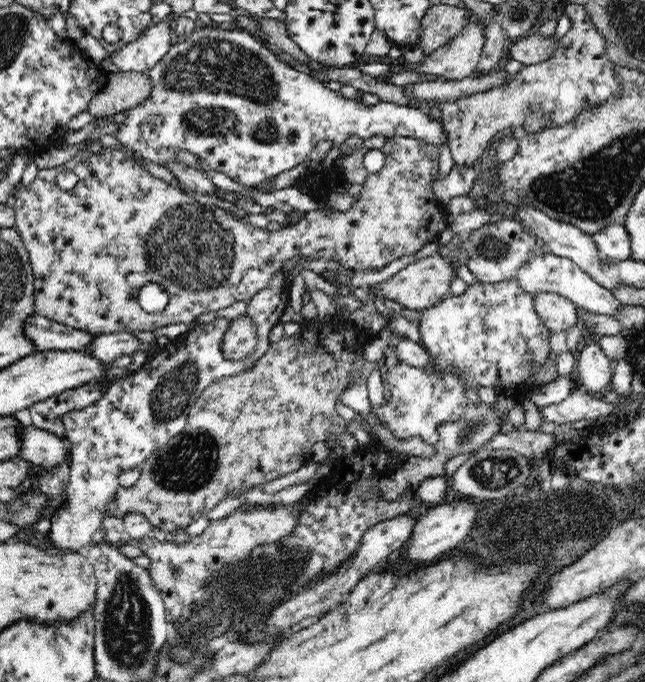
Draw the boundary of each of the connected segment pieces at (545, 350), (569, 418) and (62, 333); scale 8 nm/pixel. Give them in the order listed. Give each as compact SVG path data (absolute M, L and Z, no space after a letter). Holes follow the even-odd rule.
M516 278L512 280L502 280L502 282L494 282L494 283L480 283L476 284L467 284L466 290L460 293L460 296L452 296L447 294L444 296L440 302L436 302L436 304L425 308L420 317L419 322L419 336L422 340L422 349L426 351L428 354L428 362L424 364L424 366L420 366L420 368L415 368L415 366L397 362L394 366L388 368L387 371L387 387L391 392L391 400L388 402L382 402L380 405L371 404L370 412L374 414L381 422L391 431L391 433L398 438L398 440L410 440L411 438L422 438L425 443L428 444L436 444L438 442L439 436L438 431L436 431L436 426L440 424L440 422L456 422L460 420L464 413L467 410L468 397L466 396L466 392L468 390L476 390L478 392L480 387L490 387L494 390L496 396L503 395L506 391L512 389L514 393L516 393L516 399L518 399L518 403L522 405L524 399L531 398L531 394L540 387L543 387L546 384L535 384L535 376L538 373L541 373L545 366L548 363L552 363L549 360L549 356L551 355L551 334L552 332L542 323L541 318L538 316L536 312L532 295L529 292L526 292L519 284ZM528 352L532 352L533 358L532 362L527 362L524 359L524 356Z
M576 390L566 400L541 408L541 416L557 425L570 424L585 418L615 416L612 414L614 412L612 408L614 405L610 405L602 399L594 399L584 391Z
M30 314L24 324L24 335L32 341L36 351L80 351L92 342L95 334L71 328L49 320L43 314Z

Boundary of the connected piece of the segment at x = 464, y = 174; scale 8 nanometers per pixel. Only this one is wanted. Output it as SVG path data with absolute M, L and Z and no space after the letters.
M454 164L447 176L438 174L431 183L434 197L447 206L451 198L464 196L470 192L477 174L473 167Z

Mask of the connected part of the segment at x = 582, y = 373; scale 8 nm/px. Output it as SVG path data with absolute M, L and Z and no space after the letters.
M588 339L590 342L586 340L585 346L576 358L578 362L574 365L574 375L576 381L588 390L603 392L610 386L614 361L604 354L597 339Z

